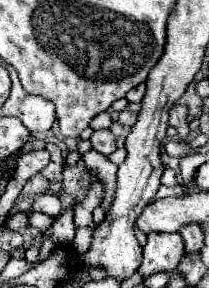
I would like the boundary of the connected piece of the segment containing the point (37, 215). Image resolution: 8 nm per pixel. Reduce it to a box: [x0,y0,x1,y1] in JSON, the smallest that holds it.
[29,212,53,230]

